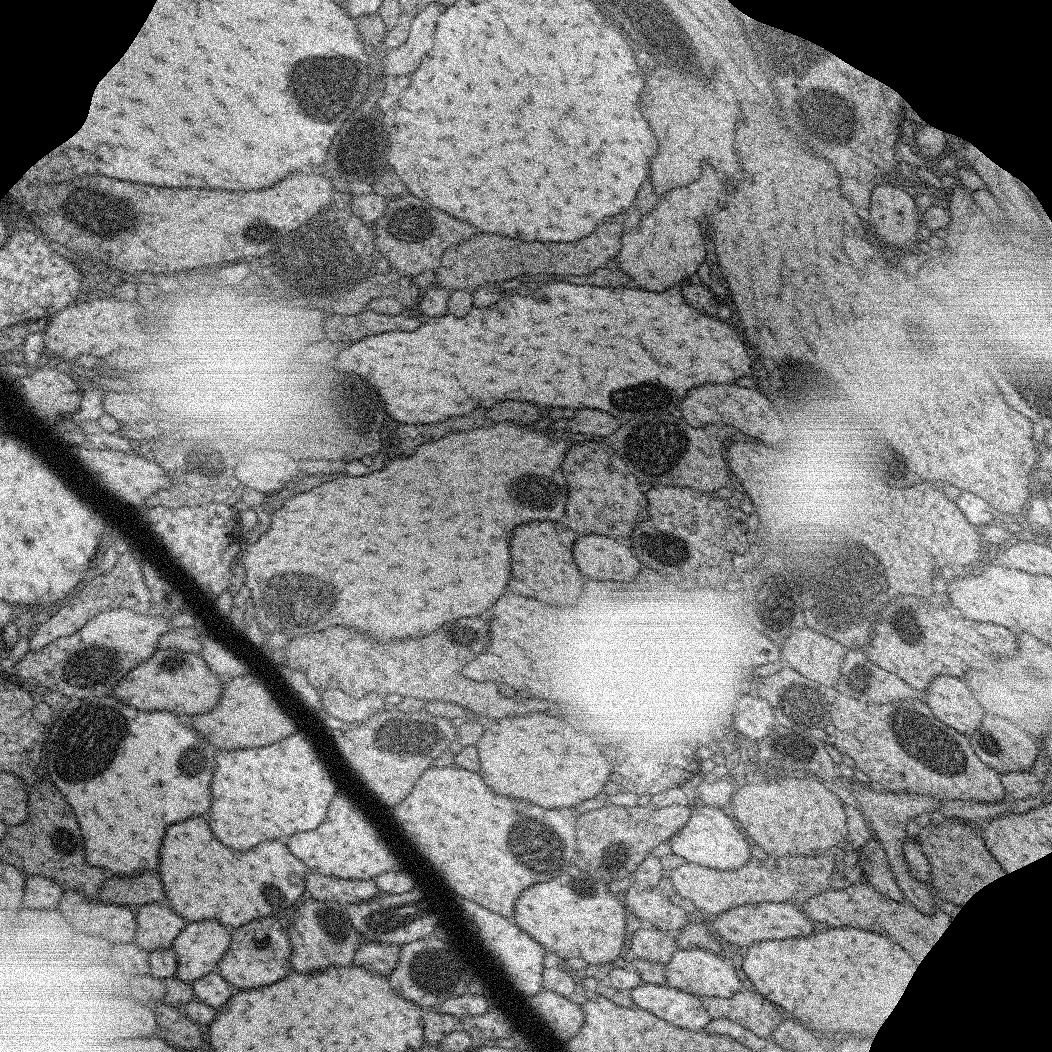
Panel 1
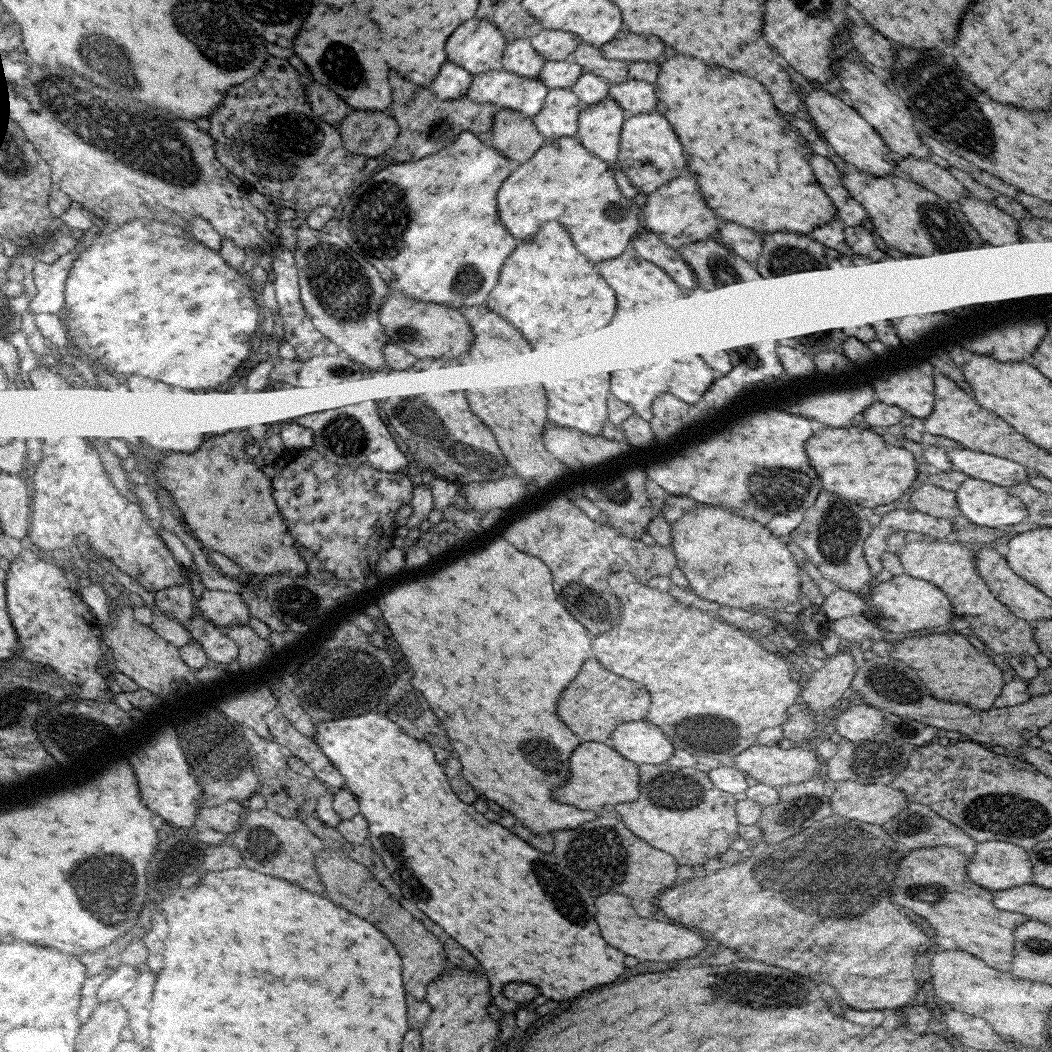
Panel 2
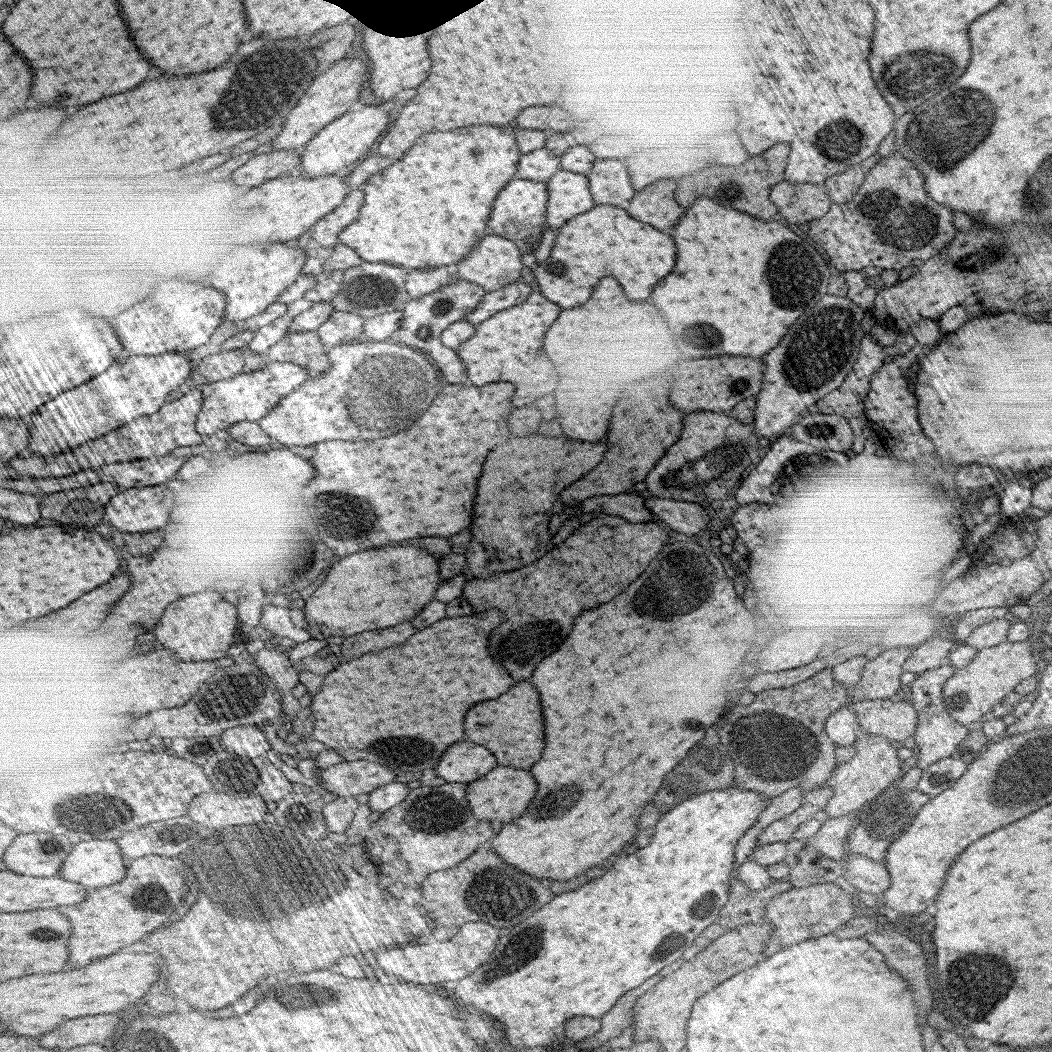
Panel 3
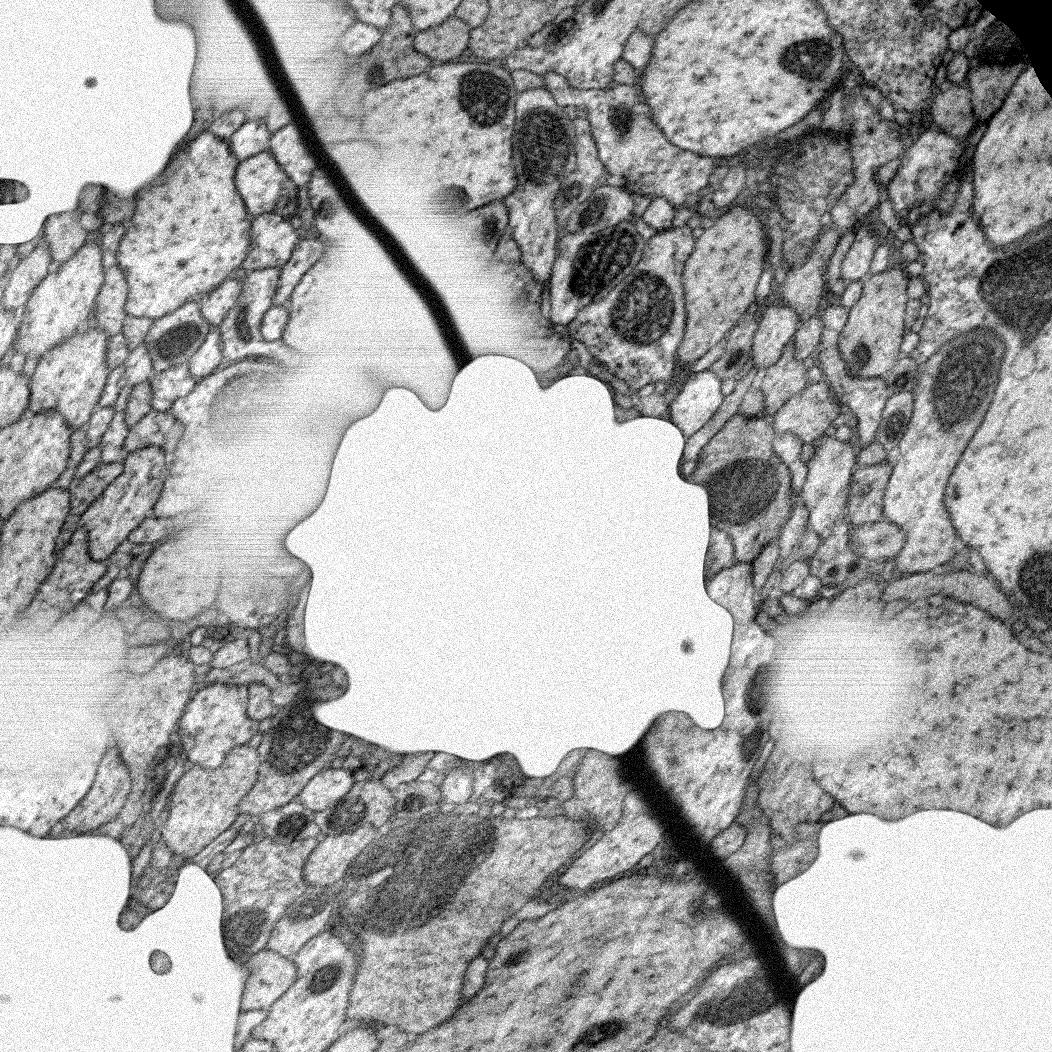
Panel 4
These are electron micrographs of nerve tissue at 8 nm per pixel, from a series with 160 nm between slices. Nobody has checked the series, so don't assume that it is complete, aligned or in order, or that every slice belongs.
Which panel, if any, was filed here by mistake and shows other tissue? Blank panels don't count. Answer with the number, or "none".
none

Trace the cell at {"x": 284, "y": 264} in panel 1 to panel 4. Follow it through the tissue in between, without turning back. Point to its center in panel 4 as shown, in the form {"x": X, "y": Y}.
{"x": 869, "y": 483}

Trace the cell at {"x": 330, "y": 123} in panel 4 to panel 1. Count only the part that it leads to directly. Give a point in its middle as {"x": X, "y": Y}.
{"x": 145, "y": 889}

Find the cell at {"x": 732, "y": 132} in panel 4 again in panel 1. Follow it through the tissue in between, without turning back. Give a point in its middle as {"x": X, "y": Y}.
{"x": 2, "y": 518}

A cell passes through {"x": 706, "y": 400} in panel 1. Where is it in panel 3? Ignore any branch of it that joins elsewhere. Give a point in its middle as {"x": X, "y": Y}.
{"x": 437, "y": 962}

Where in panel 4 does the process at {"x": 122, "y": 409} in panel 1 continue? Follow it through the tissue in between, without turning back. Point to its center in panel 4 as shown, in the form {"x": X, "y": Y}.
{"x": 778, "y": 325}

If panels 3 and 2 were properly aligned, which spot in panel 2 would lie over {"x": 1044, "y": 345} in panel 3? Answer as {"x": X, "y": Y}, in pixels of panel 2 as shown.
{"x": 113, "y": 257}

